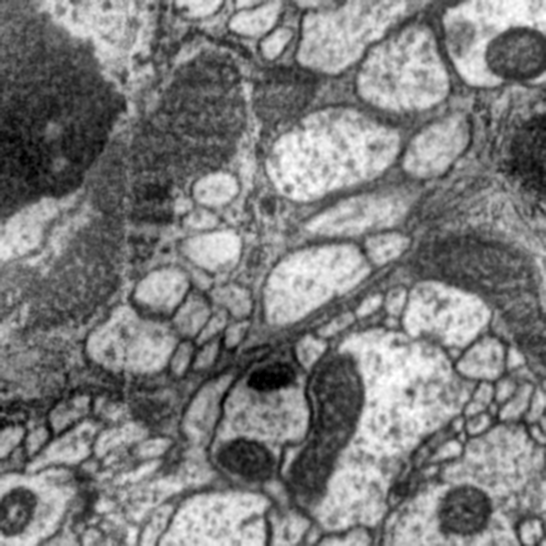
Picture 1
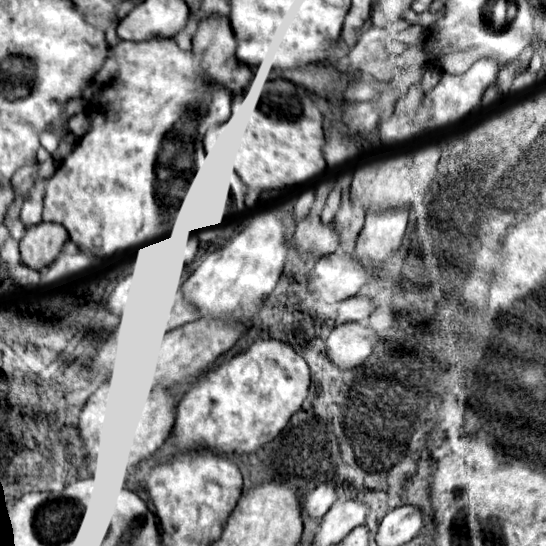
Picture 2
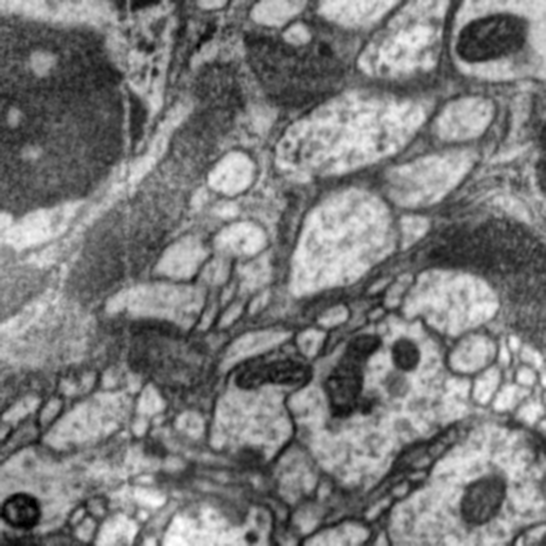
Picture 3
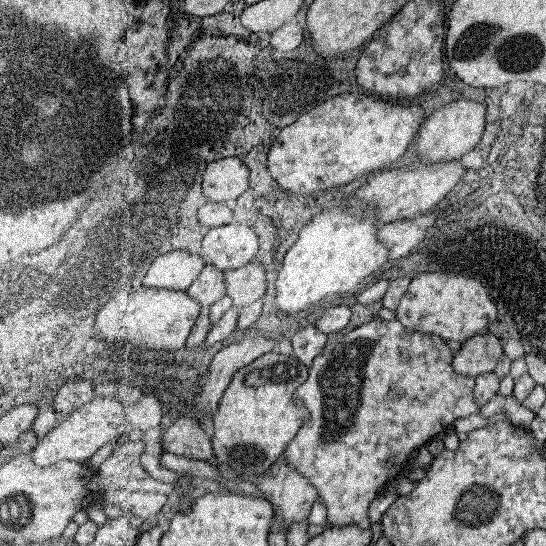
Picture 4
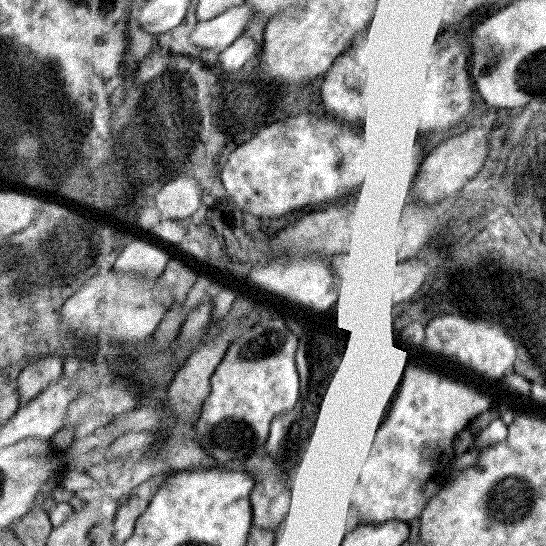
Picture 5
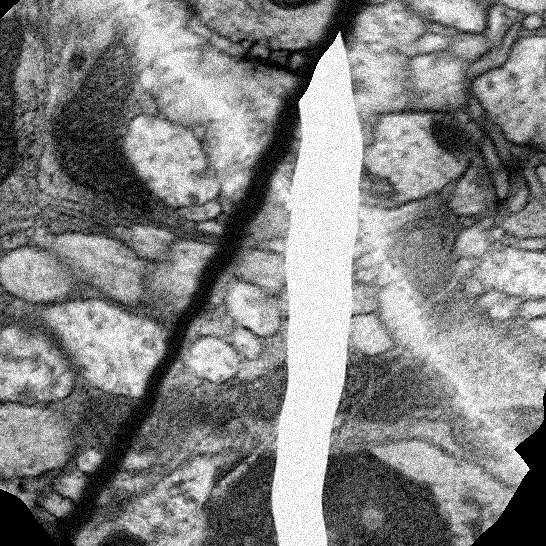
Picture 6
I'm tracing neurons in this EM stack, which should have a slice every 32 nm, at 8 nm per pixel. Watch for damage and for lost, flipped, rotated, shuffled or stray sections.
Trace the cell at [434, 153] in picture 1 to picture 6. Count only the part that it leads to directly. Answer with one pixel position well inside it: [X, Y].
[34, 273]

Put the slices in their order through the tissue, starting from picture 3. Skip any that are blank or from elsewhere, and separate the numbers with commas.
3, 6, 4, 2, 5, 1

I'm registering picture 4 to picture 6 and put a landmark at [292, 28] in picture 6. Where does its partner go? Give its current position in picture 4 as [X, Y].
[450, 476]

